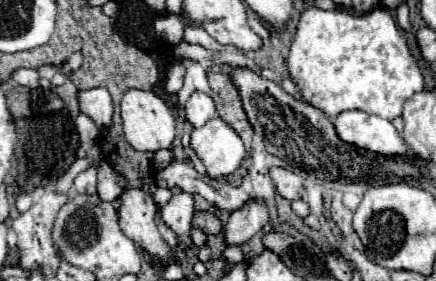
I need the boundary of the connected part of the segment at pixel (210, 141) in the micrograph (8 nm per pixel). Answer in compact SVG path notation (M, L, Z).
M215 117L203 127L193 129L191 145L203 161L207 175L213 179L225 179L247 159L243 139L221 117Z

